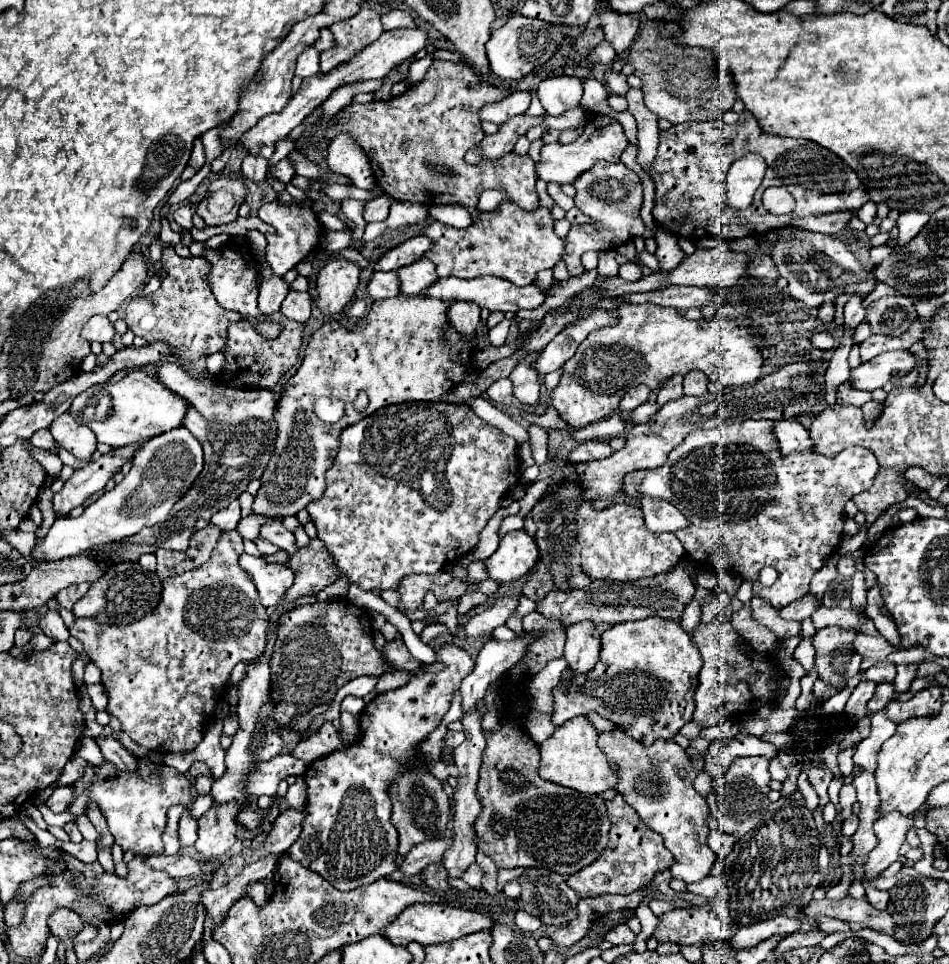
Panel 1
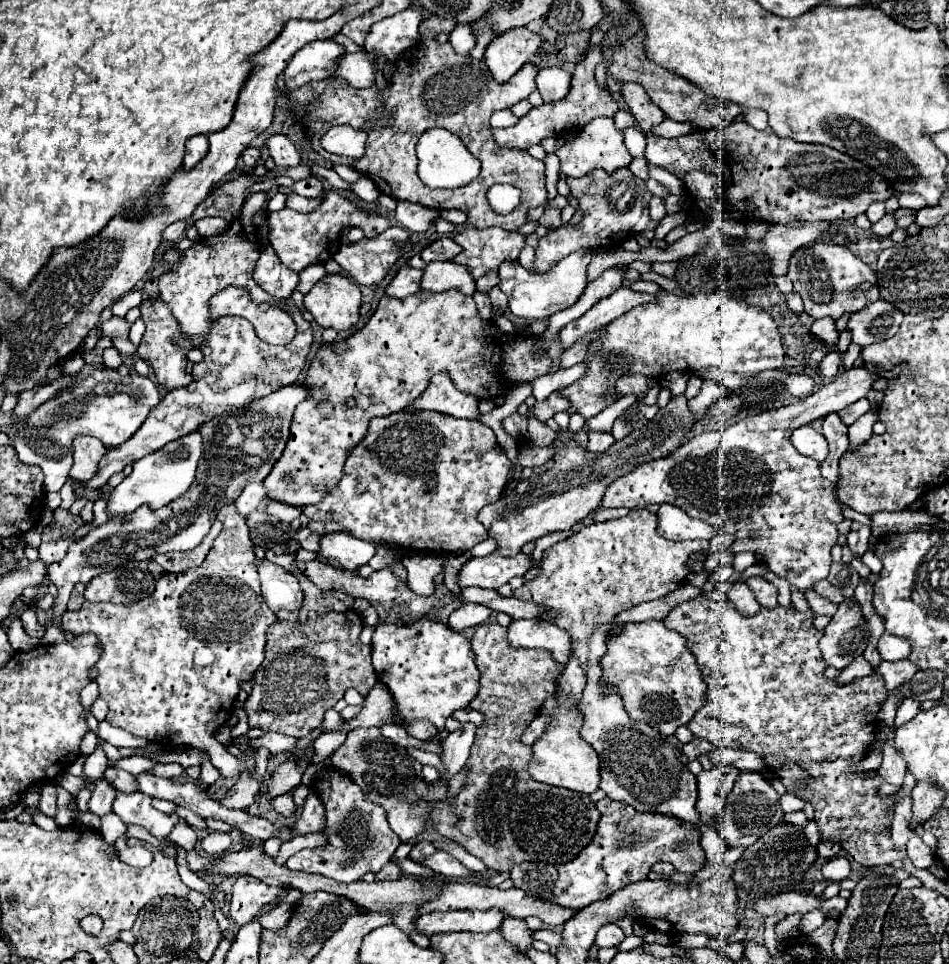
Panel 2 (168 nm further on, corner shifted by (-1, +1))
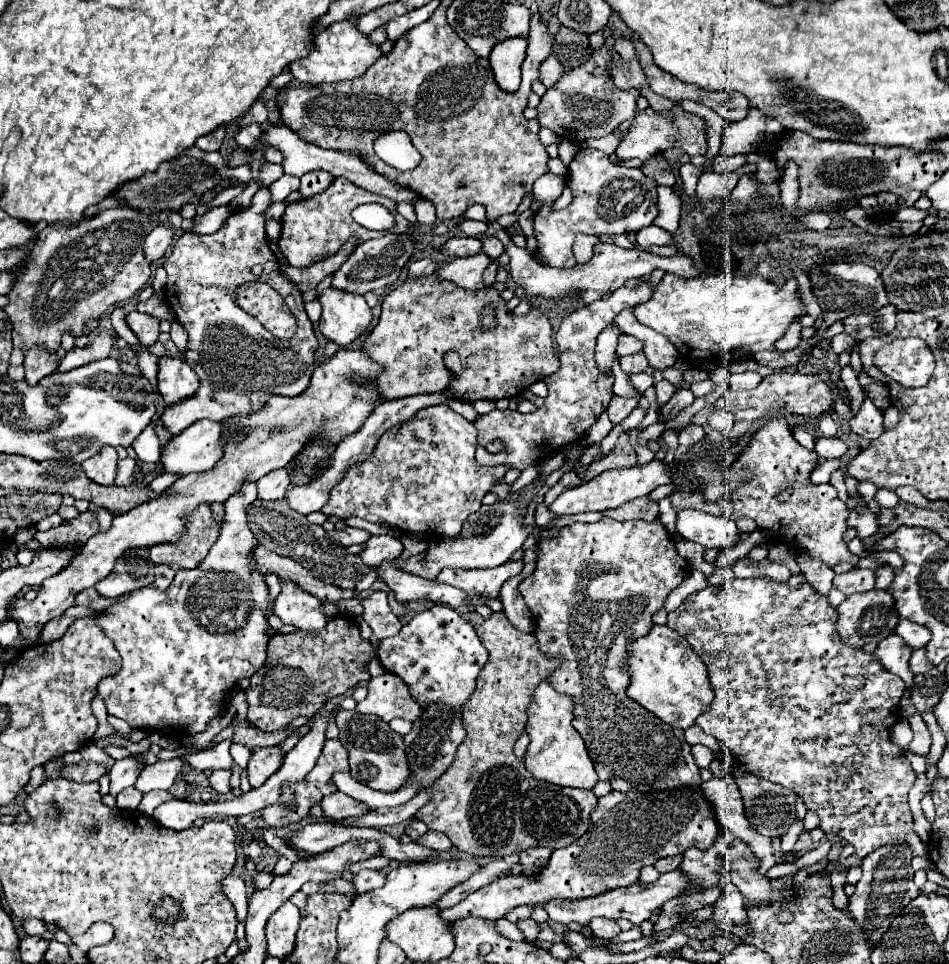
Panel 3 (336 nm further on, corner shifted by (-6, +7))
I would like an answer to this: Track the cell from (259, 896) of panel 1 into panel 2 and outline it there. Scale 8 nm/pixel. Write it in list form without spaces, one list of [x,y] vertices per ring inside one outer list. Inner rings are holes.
[[[282,902],[274,910],[270,910],[266,916],[262,916],[258,920],[262,922],[262,928],[272,930],[272,932],[278,932],[278,930],[282,930],[288,924],[290,916],[292,916],[292,906],[288,906],[288,904]]]

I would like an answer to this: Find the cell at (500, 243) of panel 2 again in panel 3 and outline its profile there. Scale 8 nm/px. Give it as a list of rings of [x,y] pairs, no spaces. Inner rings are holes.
[[[481,236],[481,244],[483,244],[481,252],[487,254],[489,258],[493,258],[493,260],[503,254],[503,244],[495,236]]]

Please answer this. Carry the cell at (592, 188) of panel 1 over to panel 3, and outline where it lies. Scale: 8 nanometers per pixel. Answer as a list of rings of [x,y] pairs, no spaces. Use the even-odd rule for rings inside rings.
[[[583,148],[575,154],[569,164],[567,186],[573,192],[573,202],[557,212],[551,212],[549,206],[543,206],[535,214],[535,238],[537,238],[537,258],[553,268],[571,268],[573,266],[573,240],[577,234],[629,234],[639,232],[641,228],[653,224],[657,216],[657,182],[647,178],[639,168],[625,168],[613,164],[607,154],[595,148]]]

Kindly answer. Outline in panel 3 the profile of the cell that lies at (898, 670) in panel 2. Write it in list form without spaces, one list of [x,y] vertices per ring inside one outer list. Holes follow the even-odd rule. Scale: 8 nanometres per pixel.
[[[919,648],[911,654],[909,658],[909,670],[913,674],[925,674],[929,668],[933,668],[933,664],[925,658],[925,648]]]

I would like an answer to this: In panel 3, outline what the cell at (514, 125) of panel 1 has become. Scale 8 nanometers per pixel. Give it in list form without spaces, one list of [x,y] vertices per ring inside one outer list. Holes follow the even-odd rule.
[[[595,50],[591,58],[577,66],[575,70],[569,70],[563,74],[563,78],[545,92],[539,104],[539,116],[537,122],[545,128],[551,128],[557,136],[565,140],[577,140],[583,142],[587,138],[603,138],[611,134],[623,120],[633,120],[637,114],[635,98],[639,96],[637,90],[619,90],[615,88],[607,64],[611,56],[609,52]]]

